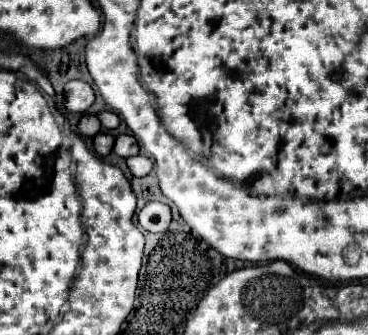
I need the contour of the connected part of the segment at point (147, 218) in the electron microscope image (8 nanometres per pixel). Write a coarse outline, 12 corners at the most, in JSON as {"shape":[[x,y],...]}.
{"shape":[[149,201],[137,215],[143,229],[165,231],[171,209],[165,203]]}

